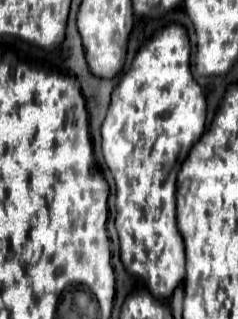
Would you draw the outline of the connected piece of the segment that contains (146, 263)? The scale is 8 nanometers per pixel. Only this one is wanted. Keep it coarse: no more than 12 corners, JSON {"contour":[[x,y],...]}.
{"contour":[[182,25],[134,57],[102,123],[126,271],[184,279],[176,173],[206,127]]}

